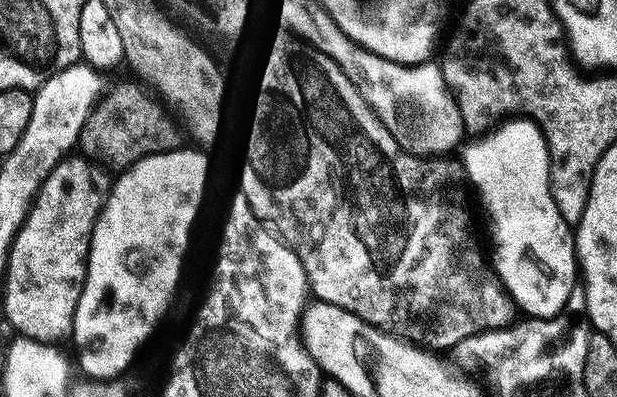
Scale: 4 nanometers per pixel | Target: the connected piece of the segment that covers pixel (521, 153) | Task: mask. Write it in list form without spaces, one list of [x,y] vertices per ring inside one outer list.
[[[514,117],[511,123],[506,123],[503,127],[495,129],[491,135],[483,137],[479,143],[471,145],[470,149],[466,153],[466,167],[464,163],[465,176],[470,178],[476,183],[478,189],[478,195],[482,198],[482,203],[486,206],[486,215],[490,218],[490,231],[494,234],[494,264],[492,264],[493,270],[496,272],[499,279],[502,280],[502,284],[506,291],[514,301],[522,308],[526,309],[526,315],[535,319],[552,319],[563,314],[562,311],[566,307],[566,302],[570,299],[570,294],[574,291],[574,279],[579,278],[580,268],[578,266],[578,260],[576,258],[576,252],[574,250],[574,231],[571,224],[566,222],[566,219],[560,213],[560,209],[556,205],[554,195],[550,192],[550,150],[546,147],[546,139],[542,136],[542,131],[538,128],[538,124],[532,119],[525,117]]]

